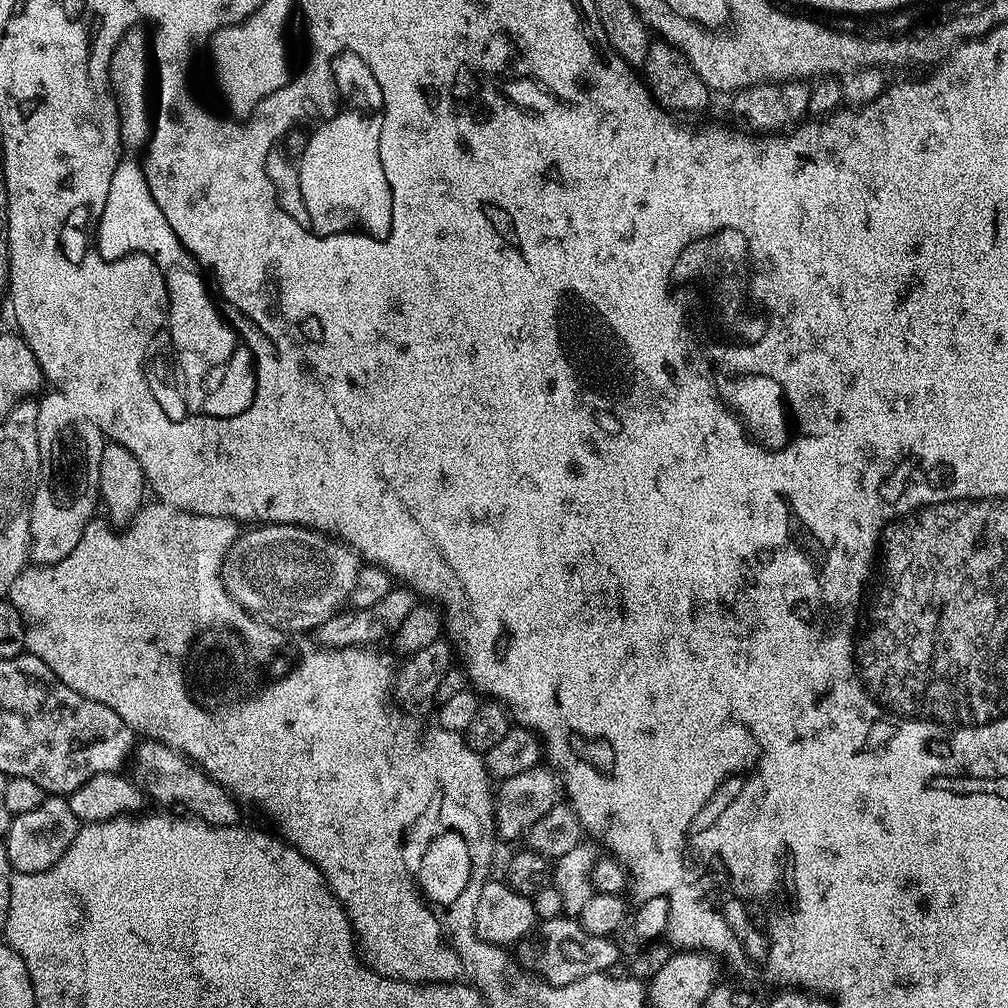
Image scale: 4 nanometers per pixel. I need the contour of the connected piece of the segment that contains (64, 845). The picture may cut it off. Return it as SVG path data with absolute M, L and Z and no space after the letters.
M60 794L45 795L43 802L34 806L34 810L30 810L27 814L13 816L8 834L4 838L13 872L34 874L50 870L54 862L58 862L58 858L66 854L80 826L79 818L74 814L74 810L70 810L67 799Z

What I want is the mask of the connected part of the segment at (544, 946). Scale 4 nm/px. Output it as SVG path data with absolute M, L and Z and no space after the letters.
M562 914L553 920L543 921L539 927L533 940L524 938L519 941L518 960L527 971L548 984L569 984L590 974L607 973L615 969L621 959L615 939L590 934L580 924L579 919Z

